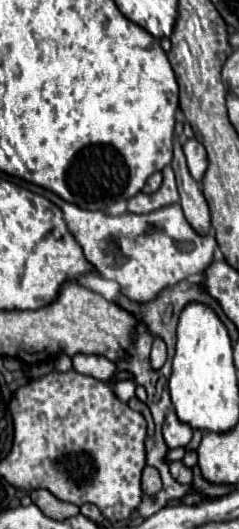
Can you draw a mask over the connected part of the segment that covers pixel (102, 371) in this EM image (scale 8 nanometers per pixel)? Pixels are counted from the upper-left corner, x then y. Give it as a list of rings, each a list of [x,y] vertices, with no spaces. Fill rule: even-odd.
[[[75,355],[73,357],[73,369],[83,373],[83,375],[91,375],[95,379],[109,379],[117,367],[113,361],[109,361],[107,357],[101,355]]]

